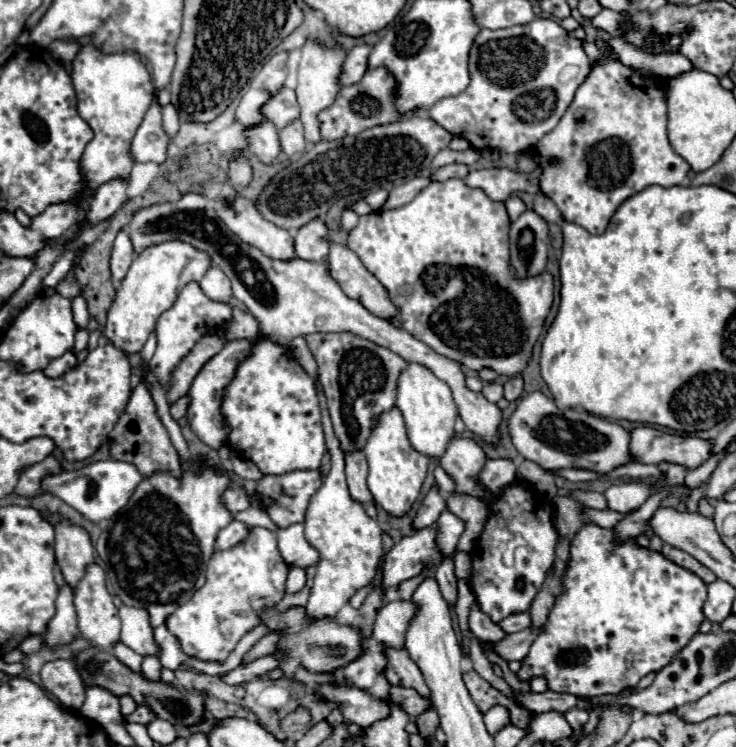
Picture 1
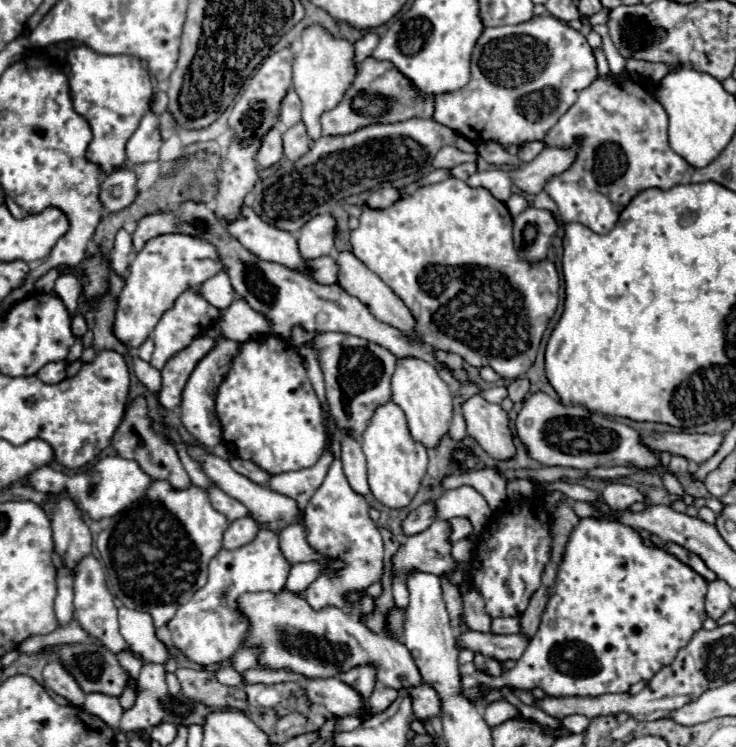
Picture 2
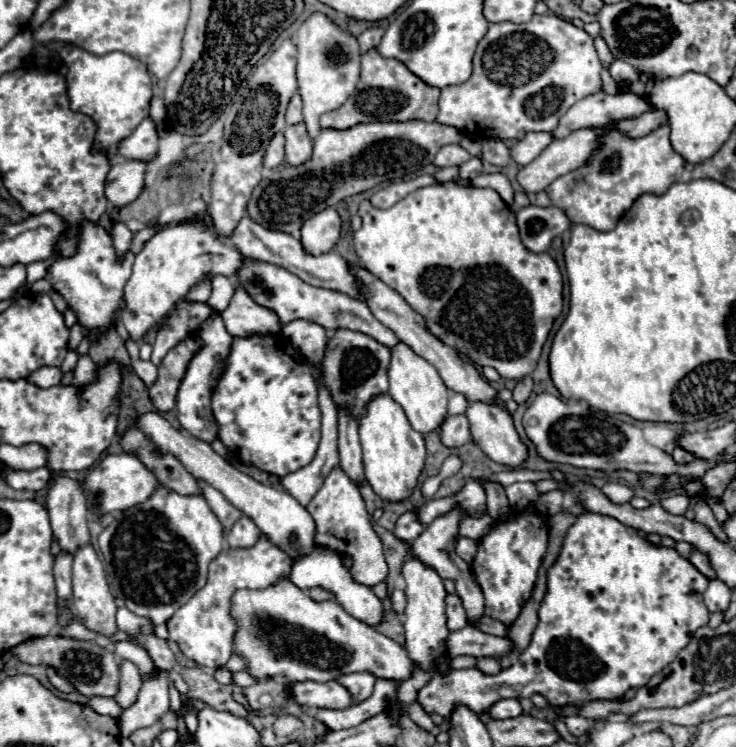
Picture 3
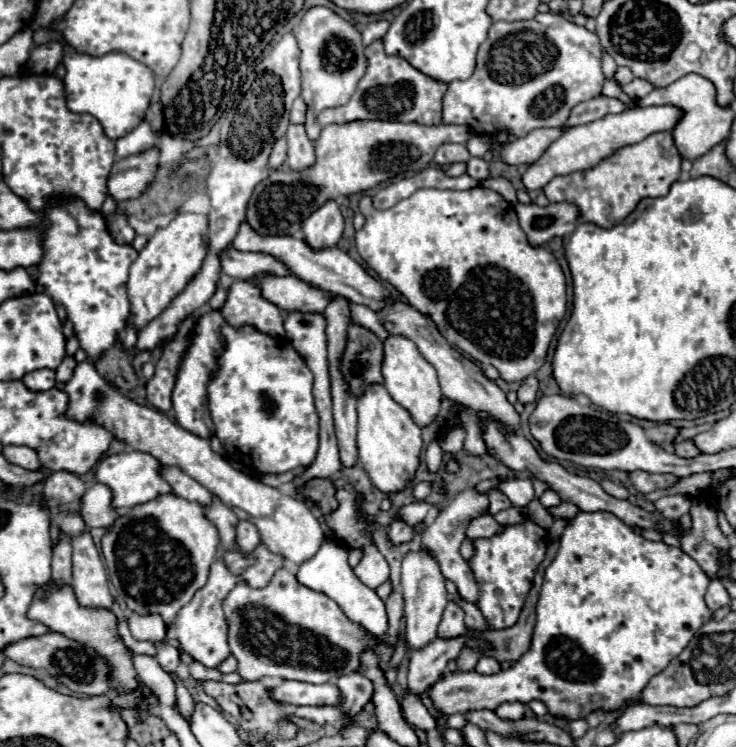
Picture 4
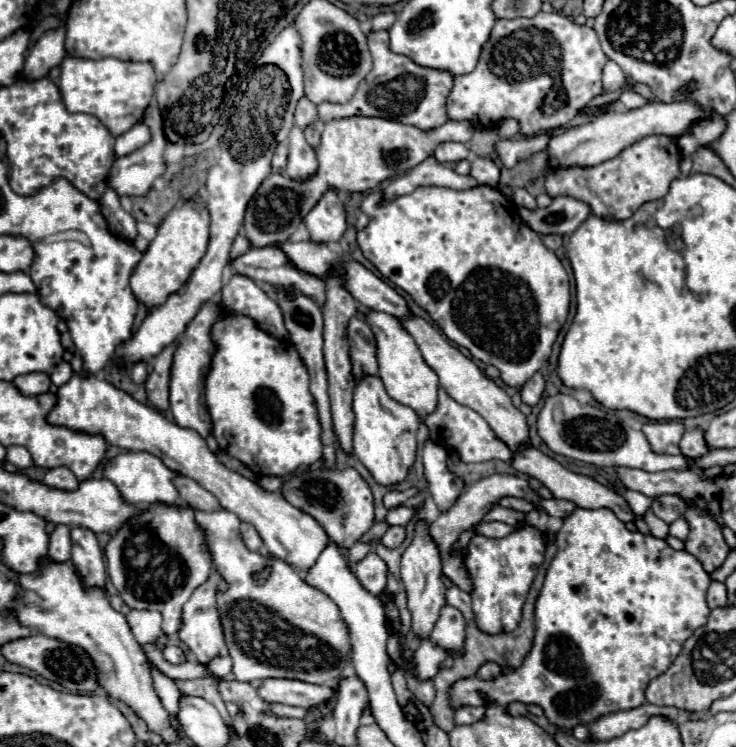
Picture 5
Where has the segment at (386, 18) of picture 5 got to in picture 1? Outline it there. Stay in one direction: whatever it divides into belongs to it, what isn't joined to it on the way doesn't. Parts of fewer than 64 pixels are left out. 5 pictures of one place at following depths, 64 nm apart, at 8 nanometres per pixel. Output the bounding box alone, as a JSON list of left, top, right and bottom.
[340,44,372,86]

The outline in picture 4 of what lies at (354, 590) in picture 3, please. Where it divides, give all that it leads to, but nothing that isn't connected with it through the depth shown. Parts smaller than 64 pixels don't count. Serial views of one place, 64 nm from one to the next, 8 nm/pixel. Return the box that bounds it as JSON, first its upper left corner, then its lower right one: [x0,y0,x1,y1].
[296,540,388,642]

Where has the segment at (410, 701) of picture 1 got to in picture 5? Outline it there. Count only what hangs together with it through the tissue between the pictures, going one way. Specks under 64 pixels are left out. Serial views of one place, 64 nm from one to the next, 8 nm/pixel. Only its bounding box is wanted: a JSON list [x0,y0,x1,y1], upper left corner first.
[450,508,712,730]

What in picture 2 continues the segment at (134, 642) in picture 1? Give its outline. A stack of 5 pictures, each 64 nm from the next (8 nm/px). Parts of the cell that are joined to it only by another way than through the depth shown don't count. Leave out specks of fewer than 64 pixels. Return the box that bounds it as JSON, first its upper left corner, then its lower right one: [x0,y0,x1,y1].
[118,606,168,664]

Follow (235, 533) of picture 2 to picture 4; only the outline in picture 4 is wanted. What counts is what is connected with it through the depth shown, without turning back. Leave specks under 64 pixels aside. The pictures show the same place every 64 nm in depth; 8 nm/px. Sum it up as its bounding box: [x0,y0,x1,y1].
[236,520,260,552]

